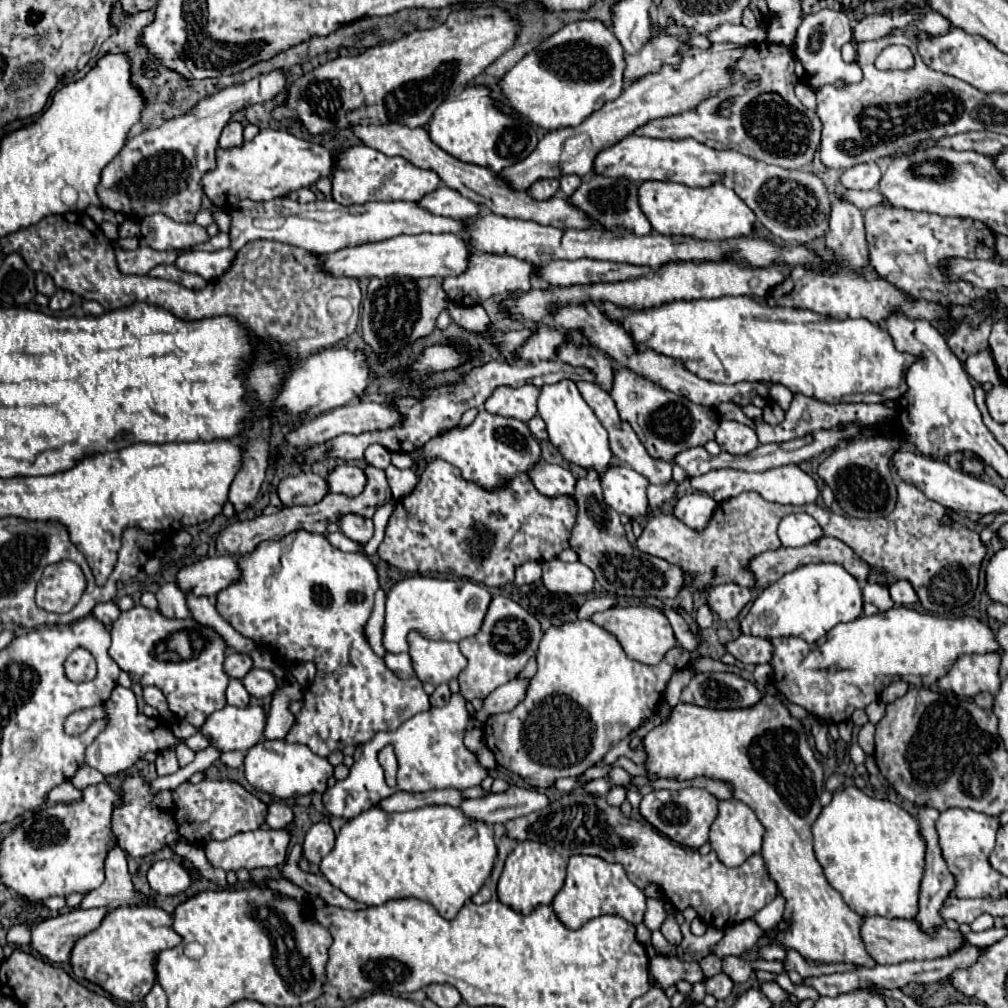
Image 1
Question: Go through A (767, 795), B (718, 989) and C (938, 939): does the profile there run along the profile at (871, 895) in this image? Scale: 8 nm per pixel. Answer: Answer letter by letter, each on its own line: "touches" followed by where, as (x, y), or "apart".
A: touches (824, 874)
B: apart
C: touches (889, 917)

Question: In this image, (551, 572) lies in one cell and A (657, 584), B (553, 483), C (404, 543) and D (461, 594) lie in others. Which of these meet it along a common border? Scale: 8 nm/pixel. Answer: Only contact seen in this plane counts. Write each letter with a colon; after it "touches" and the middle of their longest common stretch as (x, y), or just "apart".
A: touches (590, 569)
B: apart
C: touches (549, 559)
D: apart

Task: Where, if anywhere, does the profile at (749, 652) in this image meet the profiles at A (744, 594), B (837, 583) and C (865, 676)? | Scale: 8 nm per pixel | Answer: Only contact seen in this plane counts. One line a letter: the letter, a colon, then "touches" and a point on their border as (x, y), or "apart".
A: apart
B: touches (754, 635)
C: touches (773, 649)

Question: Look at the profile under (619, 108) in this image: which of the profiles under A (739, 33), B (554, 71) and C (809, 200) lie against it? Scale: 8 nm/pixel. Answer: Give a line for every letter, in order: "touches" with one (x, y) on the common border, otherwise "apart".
A: touches (729, 42)
B: touches (589, 115)
C: touches (606, 147)

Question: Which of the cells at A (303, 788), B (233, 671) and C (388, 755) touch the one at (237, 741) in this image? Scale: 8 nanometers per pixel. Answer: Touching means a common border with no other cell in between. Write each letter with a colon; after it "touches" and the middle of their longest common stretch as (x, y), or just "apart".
A: touches (254, 744)
B: apart
C: apart

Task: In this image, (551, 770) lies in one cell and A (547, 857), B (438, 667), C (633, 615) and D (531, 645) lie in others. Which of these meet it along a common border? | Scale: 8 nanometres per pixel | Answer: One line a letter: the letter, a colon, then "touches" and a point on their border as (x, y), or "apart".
A: apart
B: apart
C: touches (624, 650)
D: touches (538, 644)

